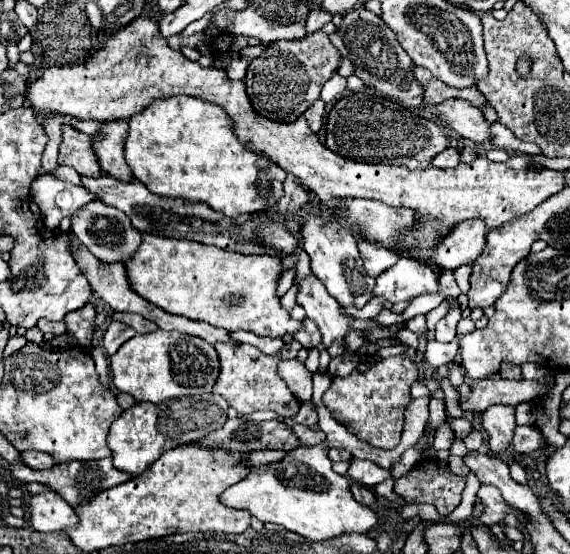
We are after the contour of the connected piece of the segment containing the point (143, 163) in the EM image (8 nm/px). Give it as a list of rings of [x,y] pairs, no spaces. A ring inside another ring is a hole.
[[[176,95],[172,99],[152,103],[142,113],[130,117],[124,155],[134,177],[142,181],[152,193],[172,199],[178,197],[186,203],[206,203],[210,209],[220,211],[230,219],[268,211],[284,197],[282,183],[286,179],[286,171],[282,167],[276,167],[276,163],[266,155],[246,149],[244,143],[240,143],[240,139],[234,135],[232,119],[228,119],[228,115],[220,107],[202,99]]]

